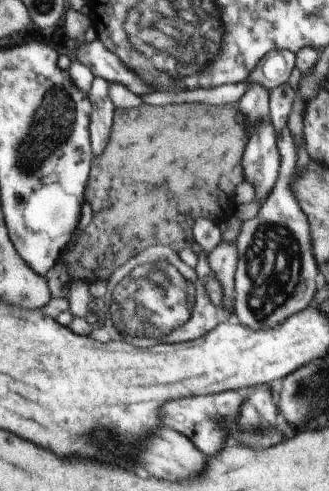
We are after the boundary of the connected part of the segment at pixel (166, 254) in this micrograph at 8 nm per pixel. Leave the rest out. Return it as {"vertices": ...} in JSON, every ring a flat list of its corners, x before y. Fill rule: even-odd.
{"vertices":[[155,245,145,248,115,268,106,284,98,322,89,334,96,341,125,341,137,347,149,347,159,342,182,343,201,338,217,324,216,306,209,300,193,270,169,247]]}

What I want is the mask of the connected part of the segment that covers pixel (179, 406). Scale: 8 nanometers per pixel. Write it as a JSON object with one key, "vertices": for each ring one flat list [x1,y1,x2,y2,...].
{"vertices":[[235,391,173,399,165,404,165,427,186,436,207,458,215,456,229,442,228,431,238,423,245,400,245,394]]}

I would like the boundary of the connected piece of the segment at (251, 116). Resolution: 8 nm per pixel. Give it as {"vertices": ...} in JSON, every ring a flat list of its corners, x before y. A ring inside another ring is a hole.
{"vertices":[[250,85,245,92,245,96,239,100,237,108,245,116,247,134,249,134,249,140,245,144,245,152,243,152,243,158,241,158,241,164,245,164,245,181,253,187,254,200,261,204,272,191,280,167,280,156,275,146,275,134,273,134,273,128,271,128,271,122,269,122,267,91,262,86]]}

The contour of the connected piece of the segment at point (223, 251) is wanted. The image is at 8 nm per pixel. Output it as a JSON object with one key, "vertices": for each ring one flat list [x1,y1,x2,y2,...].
{"vertices":[[221,242,207,253,207,264,220,284,223,299,235,298,234,276,236,272,236,245]]}

